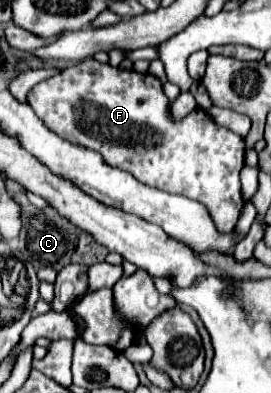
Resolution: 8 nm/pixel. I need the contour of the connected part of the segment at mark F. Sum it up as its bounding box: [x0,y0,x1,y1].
[27,59,245,233]

